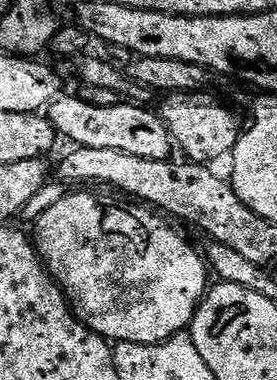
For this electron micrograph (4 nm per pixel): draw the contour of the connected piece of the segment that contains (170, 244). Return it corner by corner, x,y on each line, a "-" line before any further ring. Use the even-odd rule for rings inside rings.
74,196
62,200
47,210
43,216
38,217
36,227
38,227
38,240
36,239
36,251
46,269
54,277
55,284
66,294
67,301
77,319
85,324
95,336
106,342
119,340
122,344
148,344
155,346
167,341
171,337
179,335
191,323
196,309
202,304
207,295
206,272
208,274
208,264
201,255
199,257
184,241
178,236
173,236
168,229
153,228
150,224
145,224
138,216
133,216
130,212
125,212
122,208
101,208
98,200
94,196

